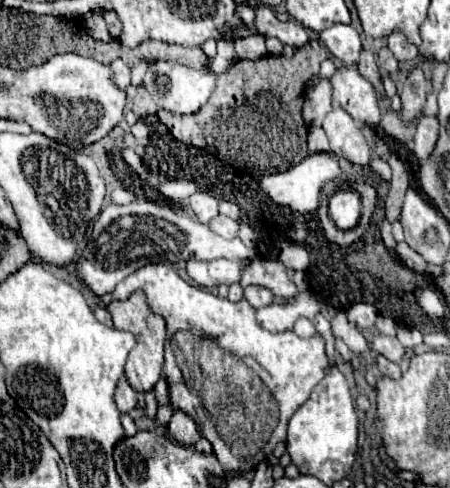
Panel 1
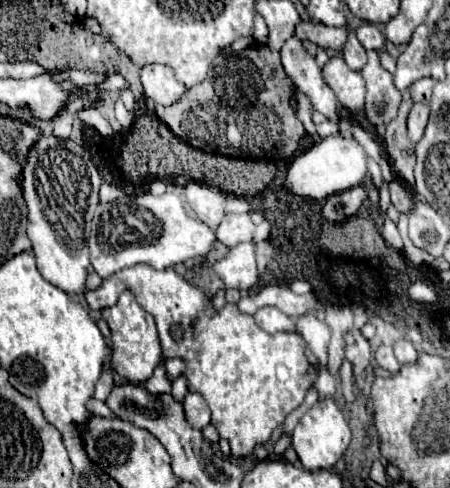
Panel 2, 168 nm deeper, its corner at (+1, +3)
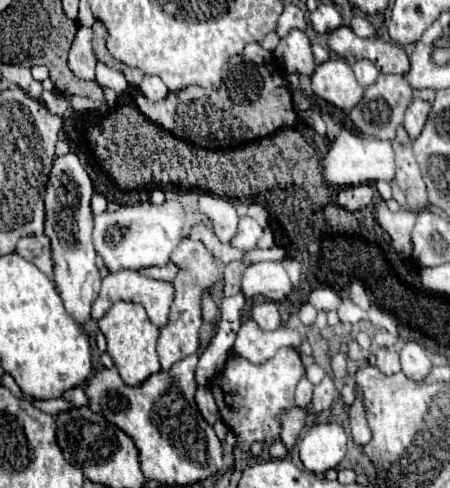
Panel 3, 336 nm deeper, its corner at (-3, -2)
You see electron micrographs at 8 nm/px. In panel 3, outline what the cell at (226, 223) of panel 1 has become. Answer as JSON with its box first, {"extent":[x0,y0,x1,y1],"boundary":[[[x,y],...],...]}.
{"extent":[231,215,263,251],"boundary":[[[245,215],[239,219],[239,227],[237,227],[237,233],[235,233],[231,245],[241,249],[241,251],[251,251],[251,249],[255,249],[257,241],[261,237],[261,231],[263,229],[259,227],[259,223]]]}

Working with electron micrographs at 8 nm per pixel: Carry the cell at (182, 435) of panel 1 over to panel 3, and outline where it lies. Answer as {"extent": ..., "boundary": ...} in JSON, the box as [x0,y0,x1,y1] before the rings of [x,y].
{"extent":[195,387,219,425],"boundary":[[[199,387],[195,393],[195,401],[197,401],[197,407],[199,407],[201,415],[205,417],[205,421],[209,425],[215,425],[215,421],[219,419],[219,413],[217,413],[217,405],[215,405],[215,399],[213,399],[209,387]]]}

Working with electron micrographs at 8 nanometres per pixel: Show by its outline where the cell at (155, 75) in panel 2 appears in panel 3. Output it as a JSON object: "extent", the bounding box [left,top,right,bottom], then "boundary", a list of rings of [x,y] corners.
{"extent":[139,75,169,101],"boundary":[[[145,75],[139,87],[141,87],[141,93],[151,101],[163,101],[169,95],[167,85],[157,75]]]}

